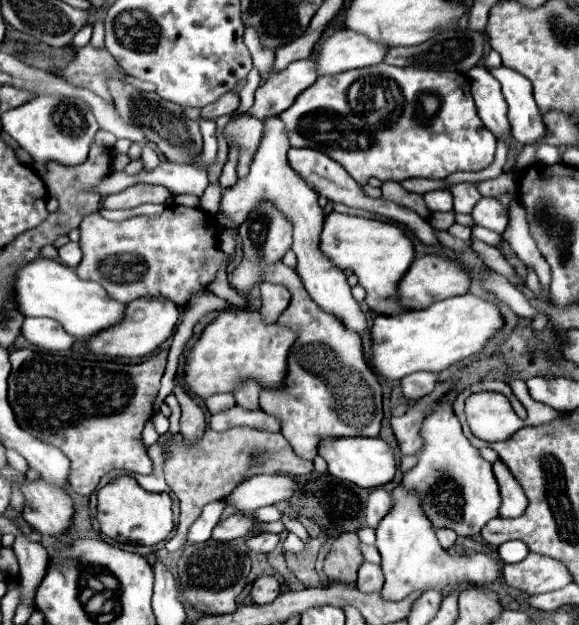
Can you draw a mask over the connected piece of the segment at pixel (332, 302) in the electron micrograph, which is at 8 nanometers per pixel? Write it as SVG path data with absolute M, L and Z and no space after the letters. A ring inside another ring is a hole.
M268 117L264 121L266 131L264 131L264 139L258 147L258 153L254 157L254 163L250 167L248 177L240 179L236 185L228 187L222 191L222 199L220 199L220 213L224 213L230 221L238 223L246 219L246 215L254 209L254 205L258 201L270 201L274 203L294 225L294 243L292 243L292 251L298 257L296 263L296 273L300 275L306 291L310 293L310 297L328 313L334 313L348 329L362 333L366 329L366 317L360 311L358 303L354 301L352 293L350 293L350 285L346 283L346 275L342 273L342 269L336 269L320 251L318 251L318 235L322 229L322 221L324 221L324 213L318 205L318 195L306 185L306 181L296 175L286 159L286 153L290 149L288 137L286 137L286 129L282 125L282 121L278 117Z

